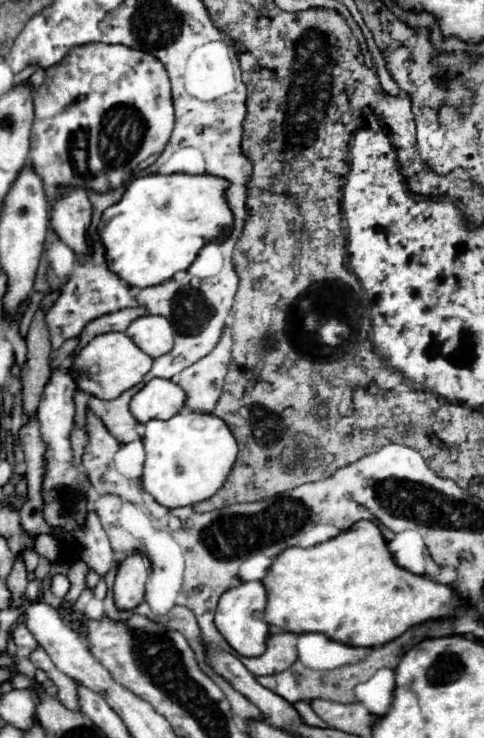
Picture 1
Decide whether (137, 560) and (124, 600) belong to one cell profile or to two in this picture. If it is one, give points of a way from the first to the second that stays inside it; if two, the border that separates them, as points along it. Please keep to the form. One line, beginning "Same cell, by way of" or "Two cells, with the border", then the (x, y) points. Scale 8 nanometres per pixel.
Same cell, by way of (131, 580)

